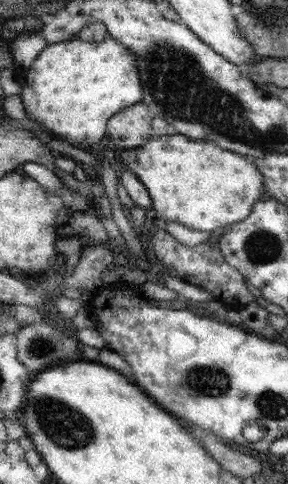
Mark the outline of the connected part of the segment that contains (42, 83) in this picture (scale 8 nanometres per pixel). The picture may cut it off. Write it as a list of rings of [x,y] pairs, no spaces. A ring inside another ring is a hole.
[[[109,34],[101,41],[86,41],[79,37],[46,46],[32,61],[29,69],[16,69],[16,80],[21,88],[21,101],[27,117],[41,124],[55,138],[70,145],[93,145],[106,136],[111,118],[127,107],[141,103],[144,98],[141,70],[137,56],[130,48],[123,47]]]

